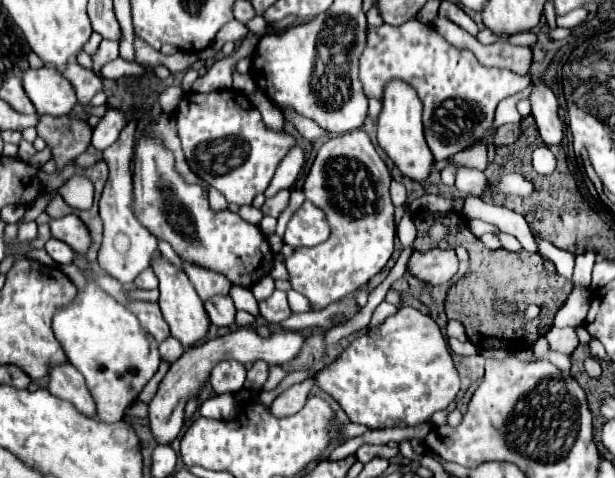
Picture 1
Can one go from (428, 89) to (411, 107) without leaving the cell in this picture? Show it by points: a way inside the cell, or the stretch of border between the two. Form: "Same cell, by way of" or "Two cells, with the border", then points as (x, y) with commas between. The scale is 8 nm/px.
Two cells, with the border (382, 102), (386, 85), (392, 80), (401, 80), (414, 87), (423, 104), (422, 122), (426, 143), (436, 161)

